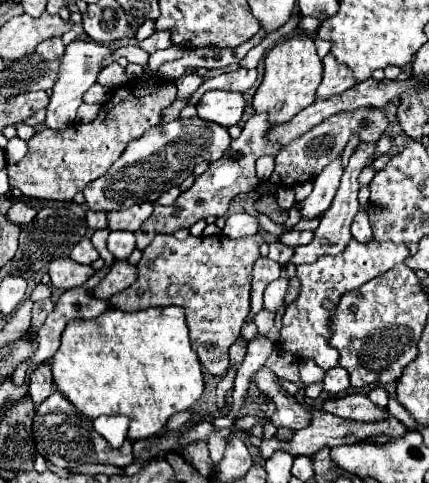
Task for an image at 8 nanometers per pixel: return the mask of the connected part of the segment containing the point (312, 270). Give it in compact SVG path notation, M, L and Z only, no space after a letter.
M351 239L347 249L339 255L323 255L319 261L311 265L299 265L297 277L301 279L301 293L299 297L287 305L283 313L283 327L277 341L277 347L291 353L297 359L313 359L323 369L333 369L339 363L339 351L329 345L331 339L331 317L335 315L335 309L339 305L339 299L349 289L357 289L369 279L393 269L395 265L403 263L409 257L407 245L397 245L391 241L379 243L359 243Z

